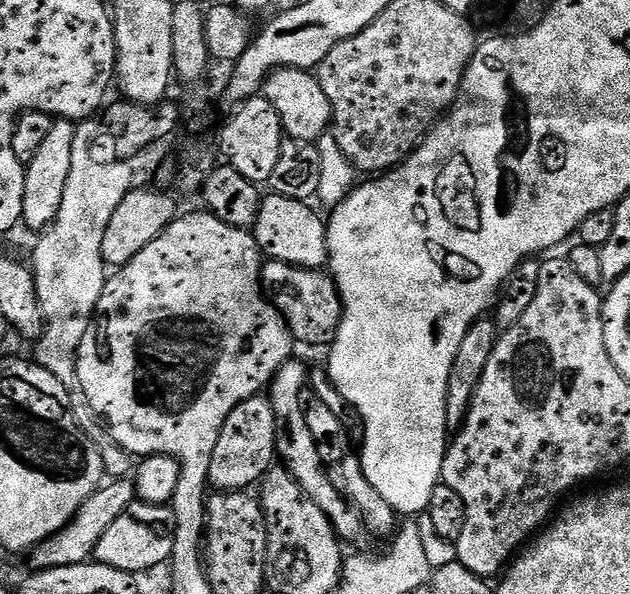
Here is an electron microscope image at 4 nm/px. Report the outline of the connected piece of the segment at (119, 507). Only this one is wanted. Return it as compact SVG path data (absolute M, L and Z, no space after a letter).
M110 479L108 483L97 489L79 506L79 510L73 515L73 520L51 538L47 538L42 544L32 549L32 567L34 569L46 569L53 567L79 566L88 564L93 560L95 546L99 546L99 538L103 538L104 532L111 527L111 522L119 518L137 500L137 485L132 479Z

